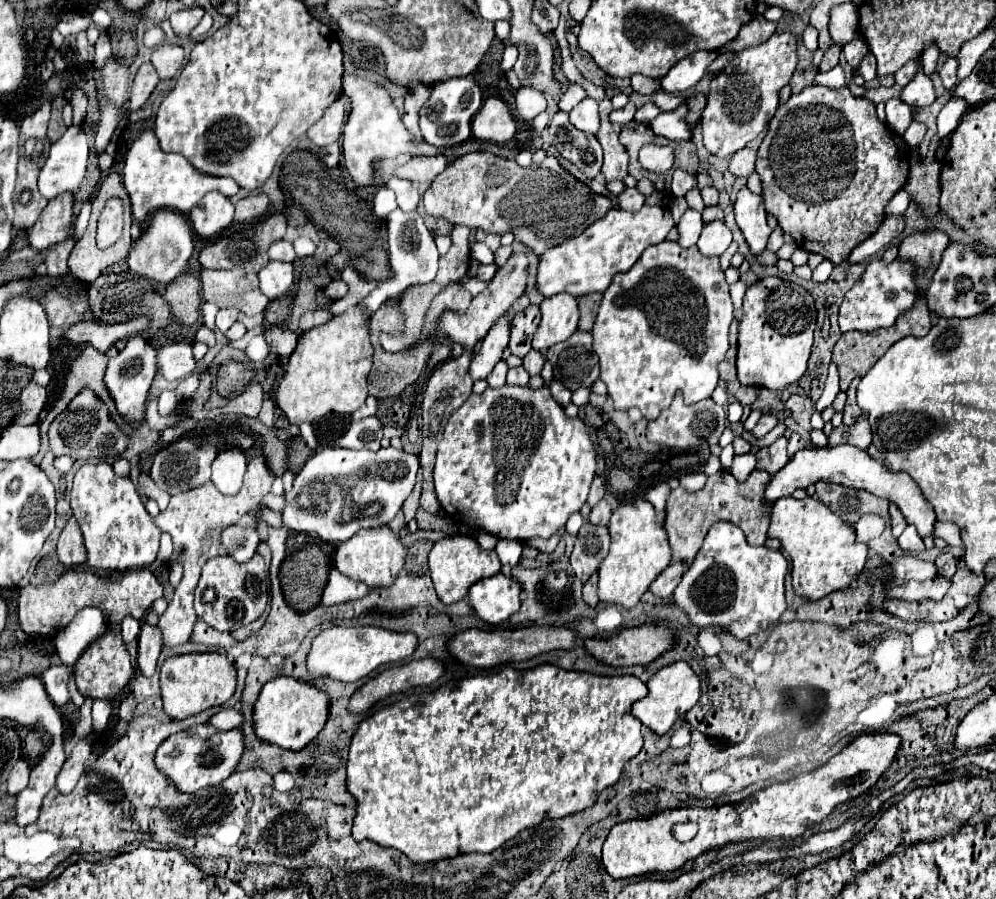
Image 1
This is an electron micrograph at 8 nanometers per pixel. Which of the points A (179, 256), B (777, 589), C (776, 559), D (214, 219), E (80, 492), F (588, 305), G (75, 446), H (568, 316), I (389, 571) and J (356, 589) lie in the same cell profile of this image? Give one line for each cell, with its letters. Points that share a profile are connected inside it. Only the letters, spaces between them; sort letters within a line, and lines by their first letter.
A
B C
D
E
F
G
H
I
J

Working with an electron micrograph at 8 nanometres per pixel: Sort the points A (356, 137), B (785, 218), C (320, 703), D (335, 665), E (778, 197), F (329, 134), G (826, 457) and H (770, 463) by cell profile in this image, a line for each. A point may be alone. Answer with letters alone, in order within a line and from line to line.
A
B E
C
D
F
G
H

